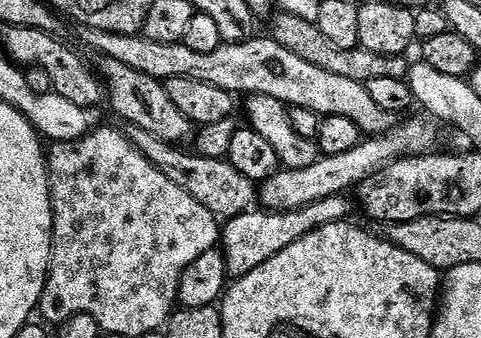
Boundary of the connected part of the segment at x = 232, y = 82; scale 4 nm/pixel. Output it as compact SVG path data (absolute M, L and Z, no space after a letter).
M83 27L81 31L83 42L88 47L95 48L100 54L99 57L116 58L116 62L124 62L124 66L132 66L132 70L148 74L148 78L163 82L172 78L192 78L196 82L208 82L208 86L216 86L231 94L246 92L247 97L276 98L290 108L306 107L319 117L349 118L356 122L362 133L370 136L381 136L396 123L395 113L380 110L380 106L372 102L364 84L352 82L352 78L344 78L328 70L320 70L320 66L312 66L312 62L304 62L304 58L292 54L292 50L284 50L284 46L280 46L280 42L273 38L249 38L238 43L223 42L219 48L212 50L212 54L199 54L197 50L188 50L184 43L152 42L141 34L129 36L88 27Z

